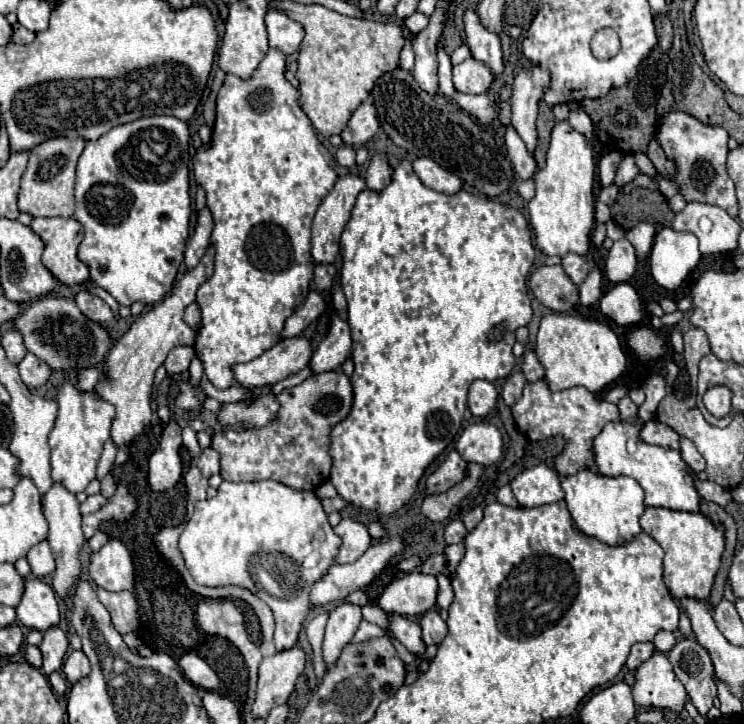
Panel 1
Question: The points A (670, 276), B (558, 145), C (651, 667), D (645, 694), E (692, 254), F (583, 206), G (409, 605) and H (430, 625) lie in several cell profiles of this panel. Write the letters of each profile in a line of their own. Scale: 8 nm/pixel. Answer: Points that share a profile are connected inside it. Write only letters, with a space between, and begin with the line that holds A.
A E
B F
C D
G
H

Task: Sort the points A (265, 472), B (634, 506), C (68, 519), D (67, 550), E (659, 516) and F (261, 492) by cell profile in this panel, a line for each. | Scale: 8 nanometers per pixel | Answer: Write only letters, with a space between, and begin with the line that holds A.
A
B
C D
E
F

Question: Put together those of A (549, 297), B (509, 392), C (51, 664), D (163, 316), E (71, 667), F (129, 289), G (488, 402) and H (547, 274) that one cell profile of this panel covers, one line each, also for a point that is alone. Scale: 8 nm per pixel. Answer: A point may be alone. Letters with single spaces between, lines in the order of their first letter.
A H
B
C
D
E
F
G

